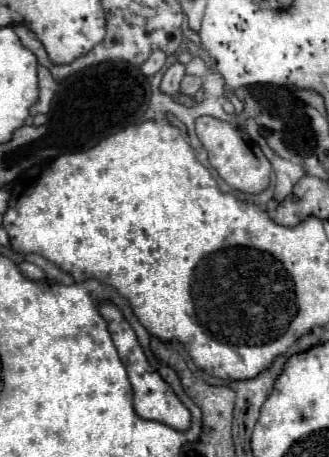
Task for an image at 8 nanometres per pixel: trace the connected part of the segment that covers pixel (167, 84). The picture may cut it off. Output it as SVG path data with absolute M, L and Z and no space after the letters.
M175 62L173 66L169 66L167 72L163 74L163 80L161 80L161 92L165 92L165 94L177 94L183 76L185 76L185 66L183 64Z

